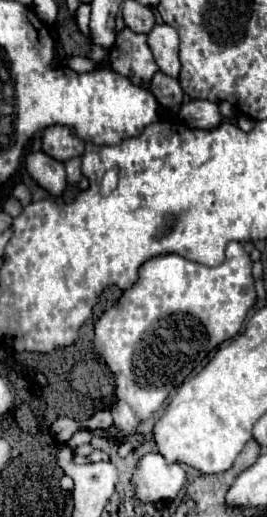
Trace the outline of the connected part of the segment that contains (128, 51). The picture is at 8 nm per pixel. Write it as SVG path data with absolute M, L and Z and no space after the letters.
M129 28L117 32L117 42L109 50L109 62L117 74L131 78L131 82L141 88L147 88L159 70L147 44L147 34L137 34Z

